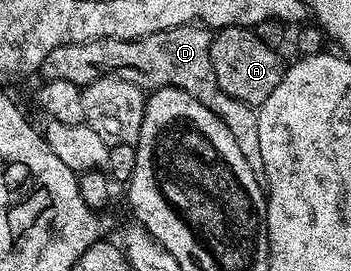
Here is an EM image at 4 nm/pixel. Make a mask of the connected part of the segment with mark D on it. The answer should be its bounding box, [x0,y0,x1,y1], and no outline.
[44,23,266,184]

